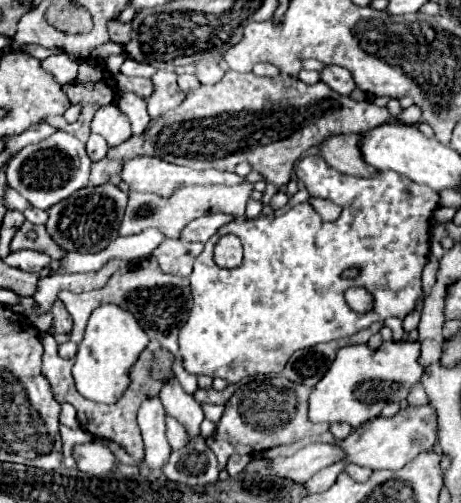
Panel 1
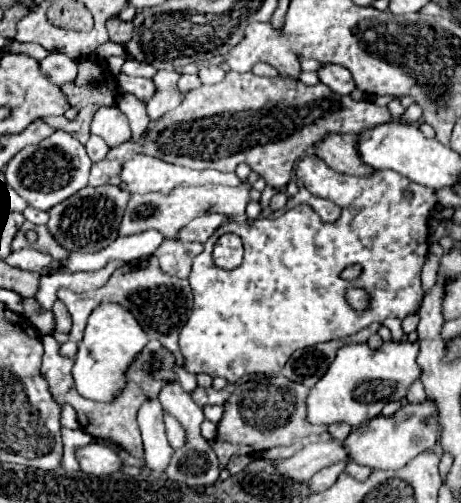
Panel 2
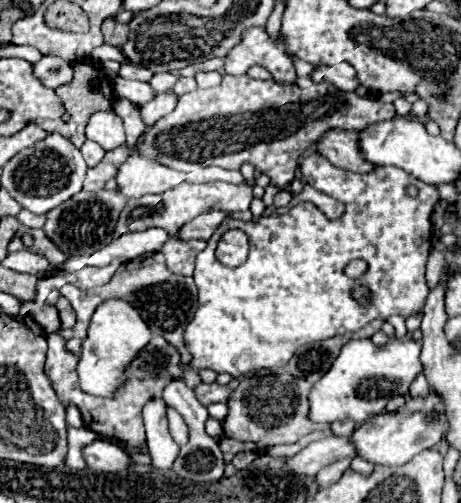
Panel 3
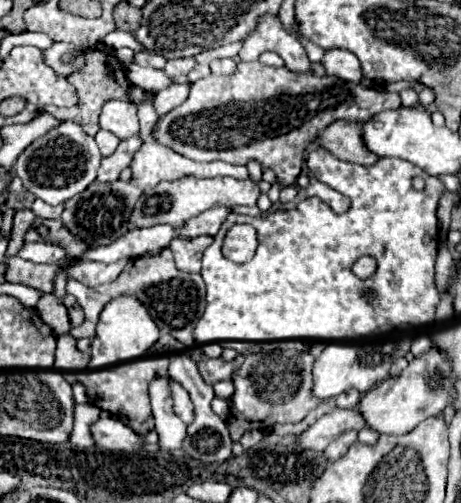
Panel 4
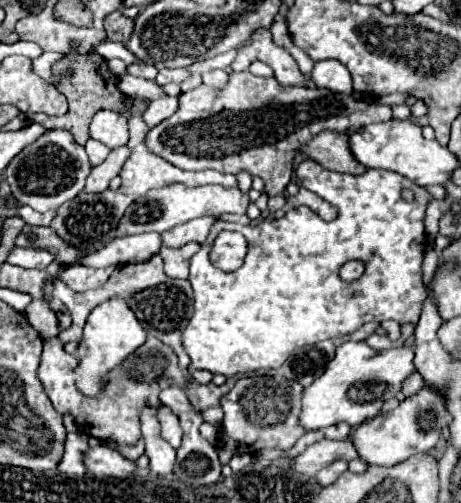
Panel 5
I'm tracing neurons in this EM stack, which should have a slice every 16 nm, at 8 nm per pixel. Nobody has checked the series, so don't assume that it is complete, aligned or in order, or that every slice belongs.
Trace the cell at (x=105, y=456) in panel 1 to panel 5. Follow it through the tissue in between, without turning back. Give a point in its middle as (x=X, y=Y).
(x=102, y=461)

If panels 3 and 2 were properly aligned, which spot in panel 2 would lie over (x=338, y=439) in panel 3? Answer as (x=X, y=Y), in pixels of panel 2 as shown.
(x=334, y=442)

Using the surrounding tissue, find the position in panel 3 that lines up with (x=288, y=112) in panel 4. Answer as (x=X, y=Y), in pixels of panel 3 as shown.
(x=282, y=119)

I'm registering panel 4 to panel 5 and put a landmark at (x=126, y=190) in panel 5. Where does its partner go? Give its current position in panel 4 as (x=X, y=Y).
(x=137, y=182)

